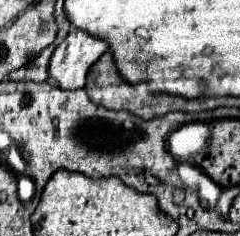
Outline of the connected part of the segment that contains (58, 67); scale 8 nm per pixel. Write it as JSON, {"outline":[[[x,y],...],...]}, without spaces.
{"outline":[[[71,29],[51,57],[49,77],[61,89],[81,89],[87,83],[91,65],[95,65],[107,49],[107,41],[93,37],[83,29]]]}

